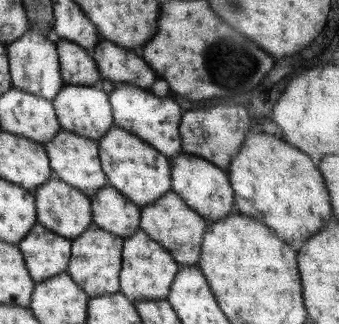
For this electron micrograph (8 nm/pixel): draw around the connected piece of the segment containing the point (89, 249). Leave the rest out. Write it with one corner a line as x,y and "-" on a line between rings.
94,226
85,229
77,238
70,240
70,259
66,266
69,278
89,297
119,293
121,249
124,239

